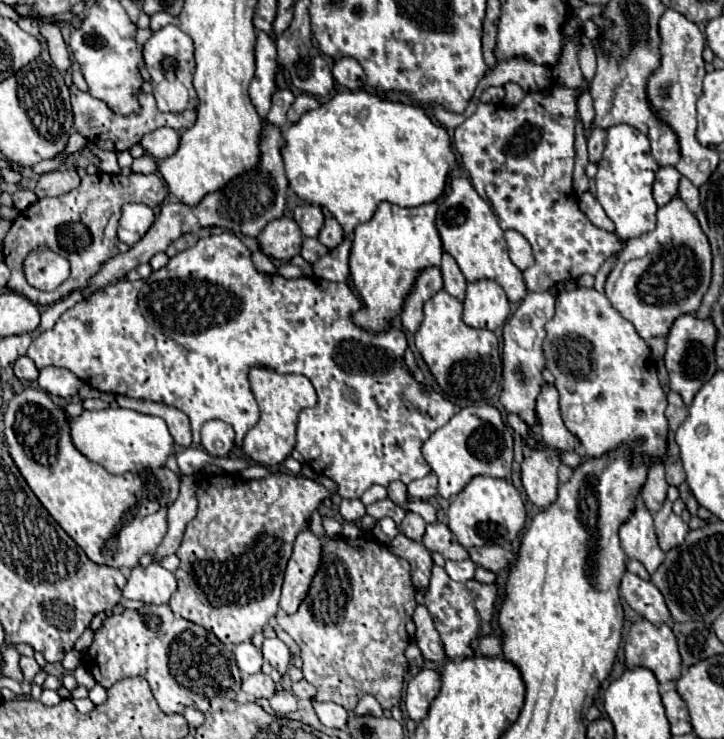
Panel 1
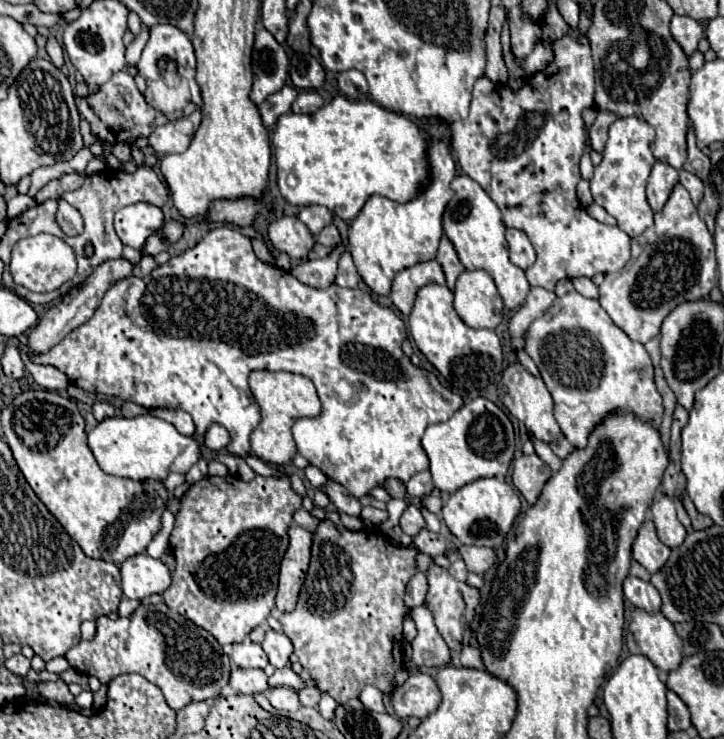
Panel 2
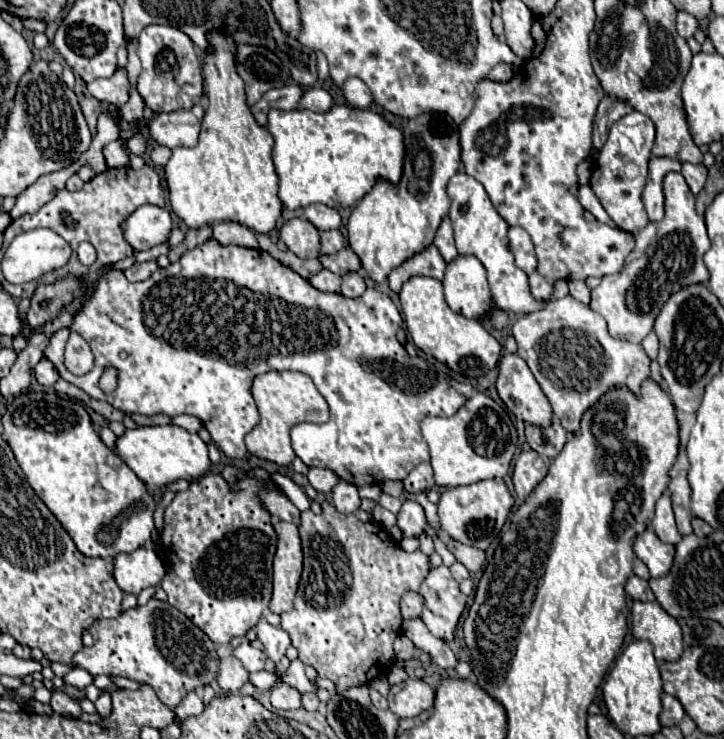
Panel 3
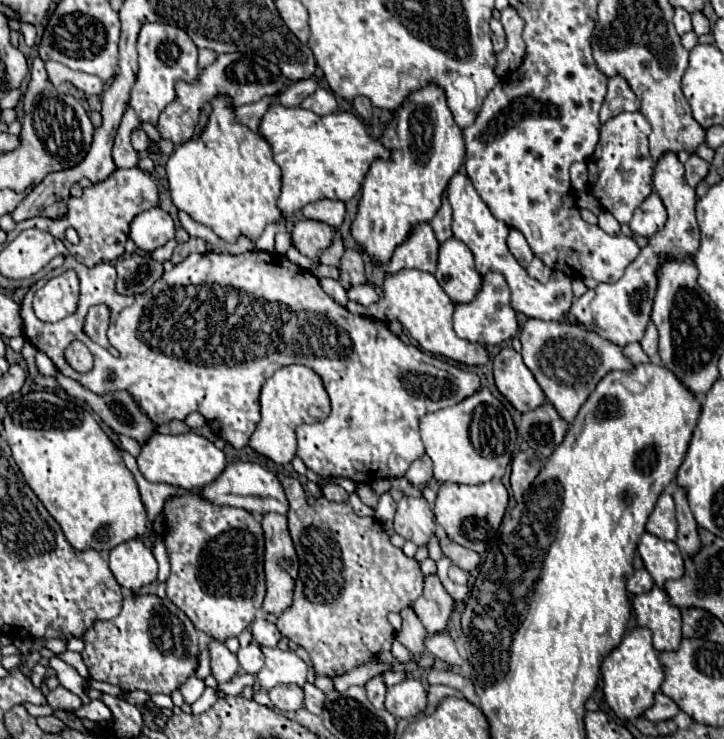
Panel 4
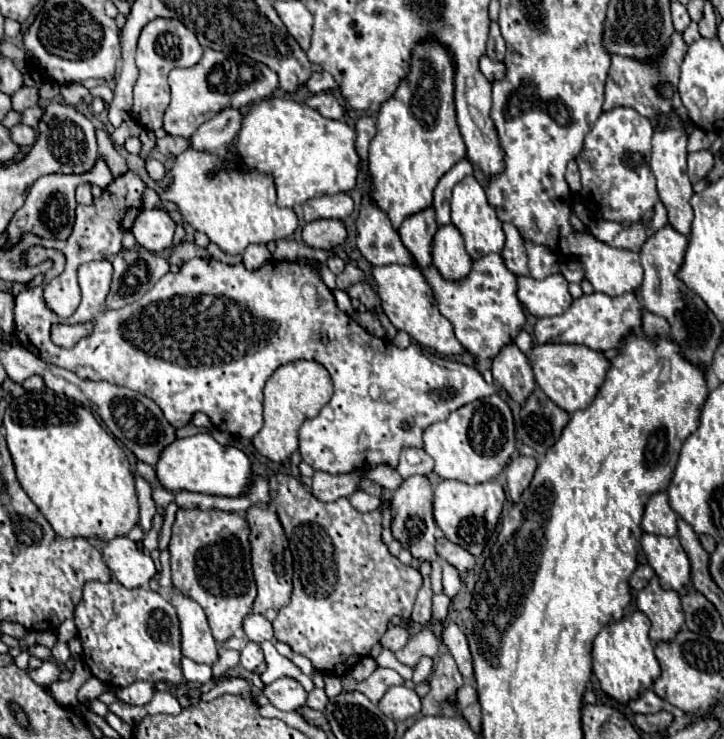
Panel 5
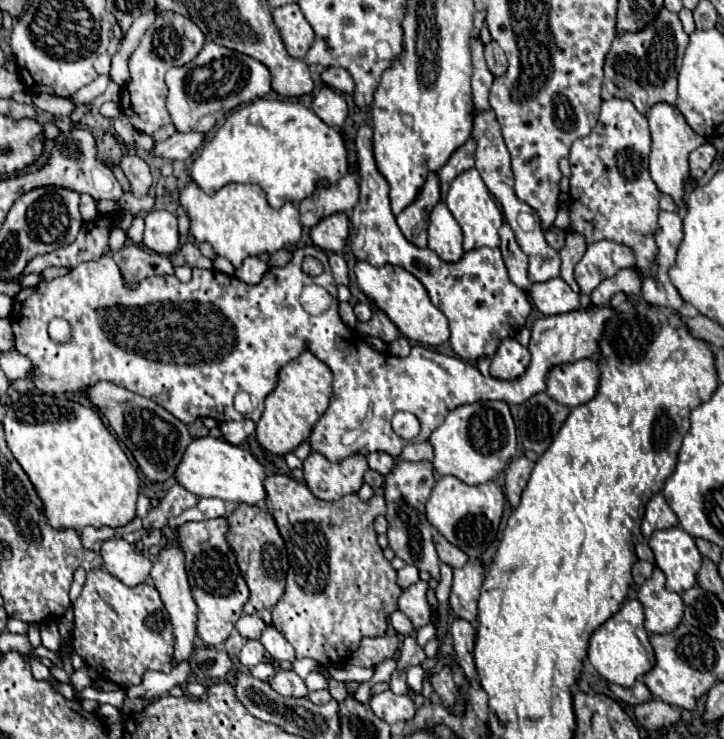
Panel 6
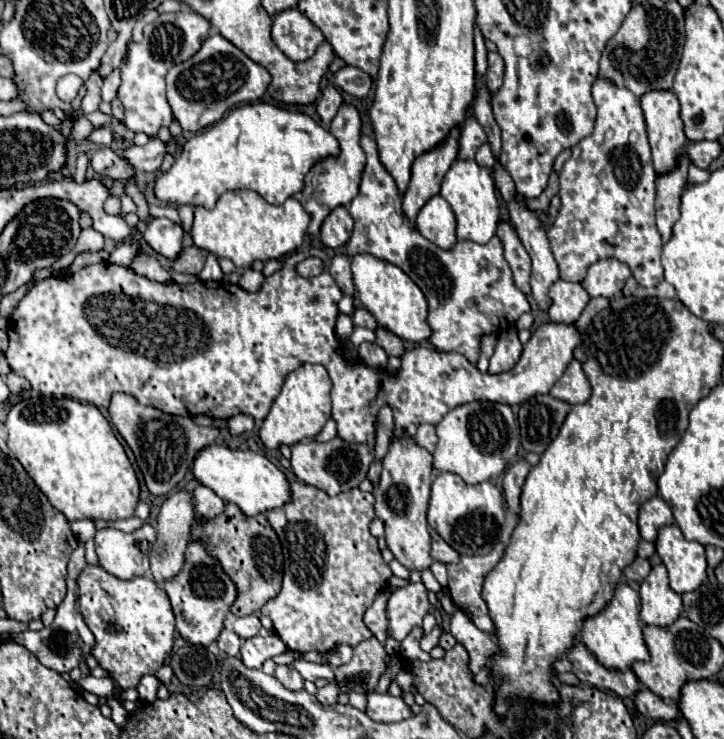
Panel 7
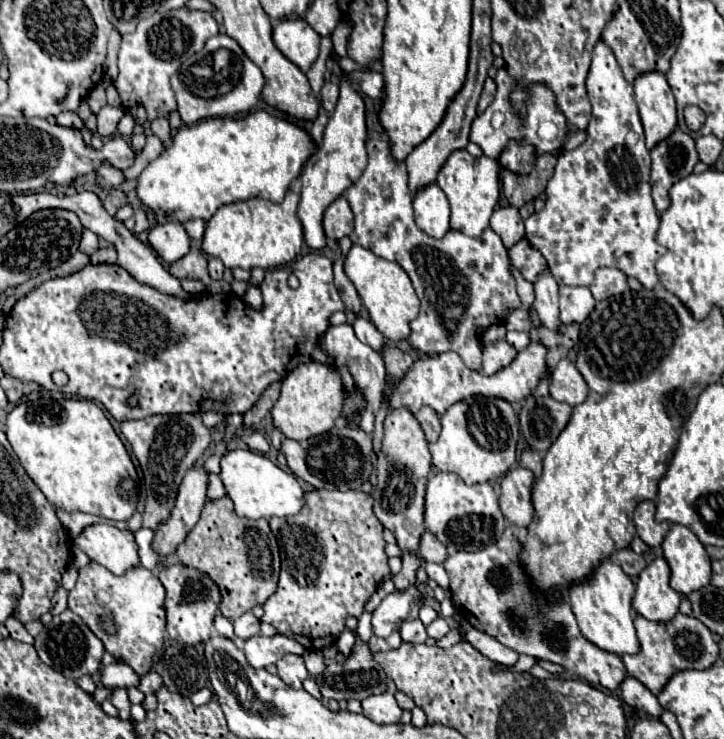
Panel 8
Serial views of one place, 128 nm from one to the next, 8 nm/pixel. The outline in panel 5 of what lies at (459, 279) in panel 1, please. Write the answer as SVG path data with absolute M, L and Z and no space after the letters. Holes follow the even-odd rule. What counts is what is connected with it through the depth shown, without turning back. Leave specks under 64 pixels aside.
M466 158L462 162L458 162L452 170L448 170L436 190L434 190L434 212L436 212L436 224L438 226L448 226L450 224L450 198L452 198L452 188L456 182L460 182L464 176L472 174L472 162Z

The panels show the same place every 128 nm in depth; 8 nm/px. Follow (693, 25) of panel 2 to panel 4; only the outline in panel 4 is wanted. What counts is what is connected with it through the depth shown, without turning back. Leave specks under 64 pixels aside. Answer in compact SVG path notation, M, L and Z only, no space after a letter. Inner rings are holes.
M676 8L674 24L676 24L676 32L682 36L684 32L690 32L692 30L692 16L684 8Z

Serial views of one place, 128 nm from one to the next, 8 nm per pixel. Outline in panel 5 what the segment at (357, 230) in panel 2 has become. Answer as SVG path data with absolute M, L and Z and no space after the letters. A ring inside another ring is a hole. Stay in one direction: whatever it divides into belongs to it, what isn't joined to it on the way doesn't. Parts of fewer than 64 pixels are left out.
M422 42L412 56L410 74L400 82L394 96L382 104L376 120L376 136L370 142L368 170L372 178L372 202L386 212L392 228L432 206L436 182L466 156L466 146L456 124L454 68L444 46Z

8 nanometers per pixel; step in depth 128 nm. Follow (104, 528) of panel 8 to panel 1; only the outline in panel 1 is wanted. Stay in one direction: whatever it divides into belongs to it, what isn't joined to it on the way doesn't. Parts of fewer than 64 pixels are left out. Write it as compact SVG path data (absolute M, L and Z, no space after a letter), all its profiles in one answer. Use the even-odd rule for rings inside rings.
M150 564L146 568L136 566L122 590L124 598L140 600L144 604L166 604L178 590L176 576L162 568L160 564Z

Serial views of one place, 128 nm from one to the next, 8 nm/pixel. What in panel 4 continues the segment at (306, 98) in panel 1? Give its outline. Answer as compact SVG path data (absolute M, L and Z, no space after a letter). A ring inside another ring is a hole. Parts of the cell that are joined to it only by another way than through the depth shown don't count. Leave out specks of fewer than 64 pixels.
M318 88L312 96L312 104L310 104L310 110L320 114L320 116L326 116L326 114L332 114L338 110L336 106L336 98L332 96L332 92L324 90L324 88Z

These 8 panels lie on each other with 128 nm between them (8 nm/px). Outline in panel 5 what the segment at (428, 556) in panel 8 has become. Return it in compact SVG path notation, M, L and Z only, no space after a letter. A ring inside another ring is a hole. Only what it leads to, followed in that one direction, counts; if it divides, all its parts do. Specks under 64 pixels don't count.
M438 536L438 540L436 540L436 552L438 552L440 558L444 558L454 568L458 568L458 572L468 572L476 564L476 558L468 550L464 550L458 544L452 544L444 536Z

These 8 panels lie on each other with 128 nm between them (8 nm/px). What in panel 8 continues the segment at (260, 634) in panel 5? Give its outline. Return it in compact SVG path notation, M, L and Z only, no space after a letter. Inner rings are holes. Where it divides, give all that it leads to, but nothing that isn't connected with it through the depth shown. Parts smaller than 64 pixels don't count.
M252 612L242 614L242 616L236 618L232 624L234 624L236 636L240 636L240 638L244 638L244 640L248 640L248 638L252 638L252 636L256 636L256 634L260 632L260 620L258 620Z

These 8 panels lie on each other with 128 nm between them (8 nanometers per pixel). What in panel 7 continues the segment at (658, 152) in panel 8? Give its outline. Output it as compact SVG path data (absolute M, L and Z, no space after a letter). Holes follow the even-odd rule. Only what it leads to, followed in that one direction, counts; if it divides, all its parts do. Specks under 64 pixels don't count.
M682 156L674 172L656 178L656 224L664 242L672 238L672 222L680 218L680 194L686 184L688 166L688 158Z

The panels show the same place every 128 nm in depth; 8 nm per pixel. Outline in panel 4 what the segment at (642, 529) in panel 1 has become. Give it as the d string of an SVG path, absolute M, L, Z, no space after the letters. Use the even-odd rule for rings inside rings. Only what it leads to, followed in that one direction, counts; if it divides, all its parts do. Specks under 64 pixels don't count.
M644 532L638 542L638 554L642 556L644 566L654 578L656 586L662 586L666 580L674 580L684 574L684 560L674 542Z

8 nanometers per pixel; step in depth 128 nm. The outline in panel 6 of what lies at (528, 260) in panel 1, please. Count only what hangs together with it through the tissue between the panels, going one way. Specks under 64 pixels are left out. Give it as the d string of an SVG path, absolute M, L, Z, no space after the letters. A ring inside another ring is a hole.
M504 222L502 228L498 230L500 234L500 250L502 250L502 258L506 262L506 268L508 268L508 274L510 274L510 280L522 288L522 290L528 290L530 288L530 280L528 280L528 256L520 250L518 242L516 242L516 236L512 232L512 228Z

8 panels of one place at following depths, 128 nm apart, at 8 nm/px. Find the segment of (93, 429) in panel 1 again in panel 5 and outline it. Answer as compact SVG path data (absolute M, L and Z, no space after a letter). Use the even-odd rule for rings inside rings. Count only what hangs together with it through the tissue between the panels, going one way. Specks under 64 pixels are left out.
M200 432L188 438L176 438L176 442L168 444L154 466L160 484L168 490L188 490L202 494L218 494L218 496L238 496L244 494L252 480L250 460L236 446L220 446L210 434Z

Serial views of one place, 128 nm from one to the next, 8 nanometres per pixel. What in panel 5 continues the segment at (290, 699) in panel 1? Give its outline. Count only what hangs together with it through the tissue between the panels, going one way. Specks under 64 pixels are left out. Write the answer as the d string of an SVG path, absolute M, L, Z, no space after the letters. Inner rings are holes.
M278 678L272 684L268 684L264 690L264 696L274 704L278 710L284 712L296 712L306 704L306 690L302 684L294 678Z

